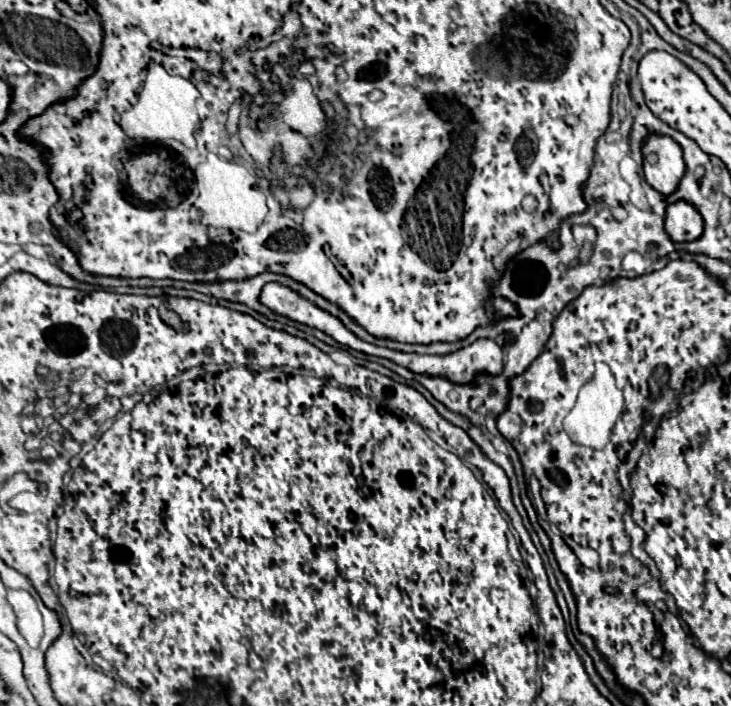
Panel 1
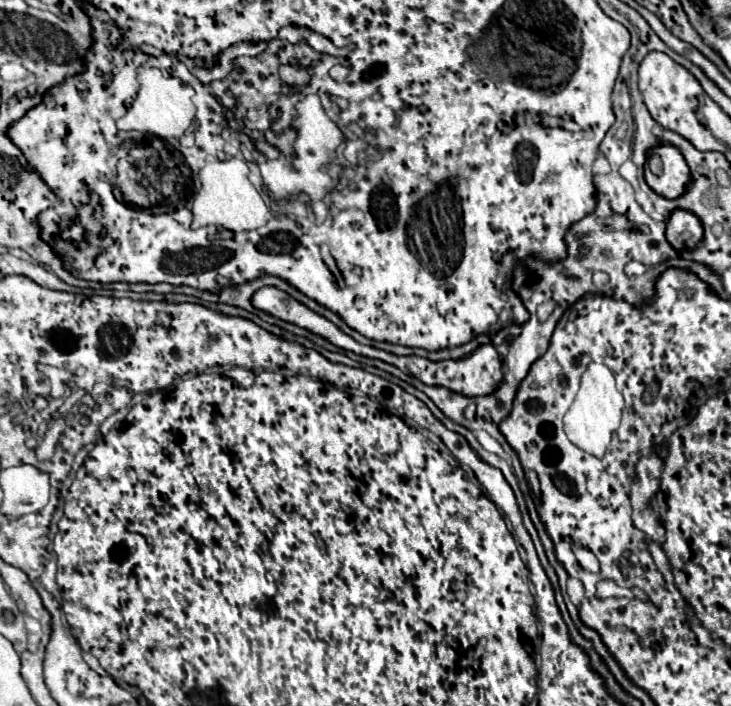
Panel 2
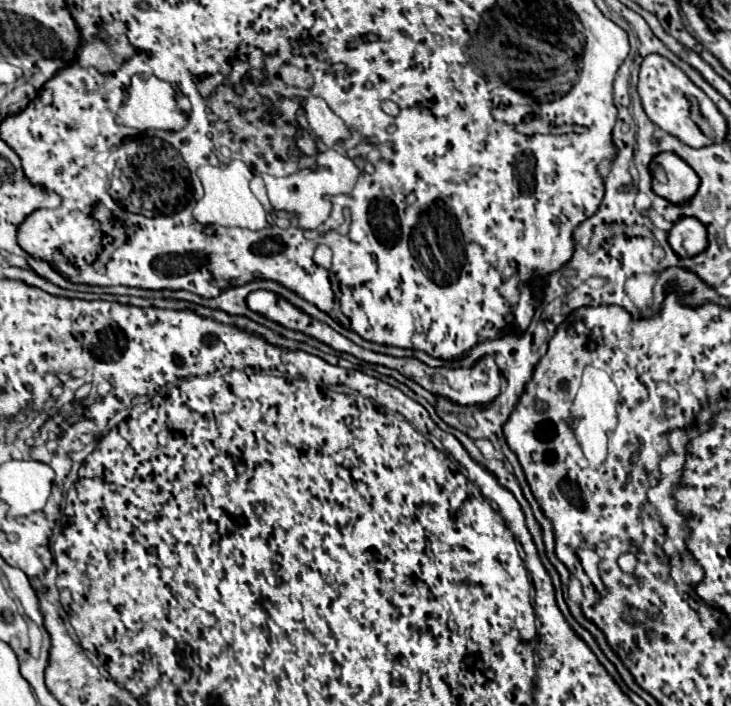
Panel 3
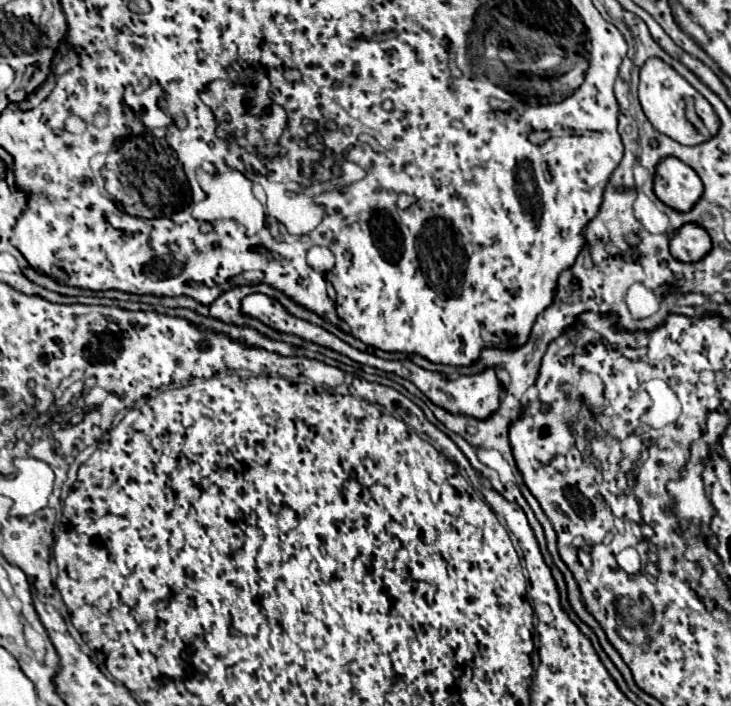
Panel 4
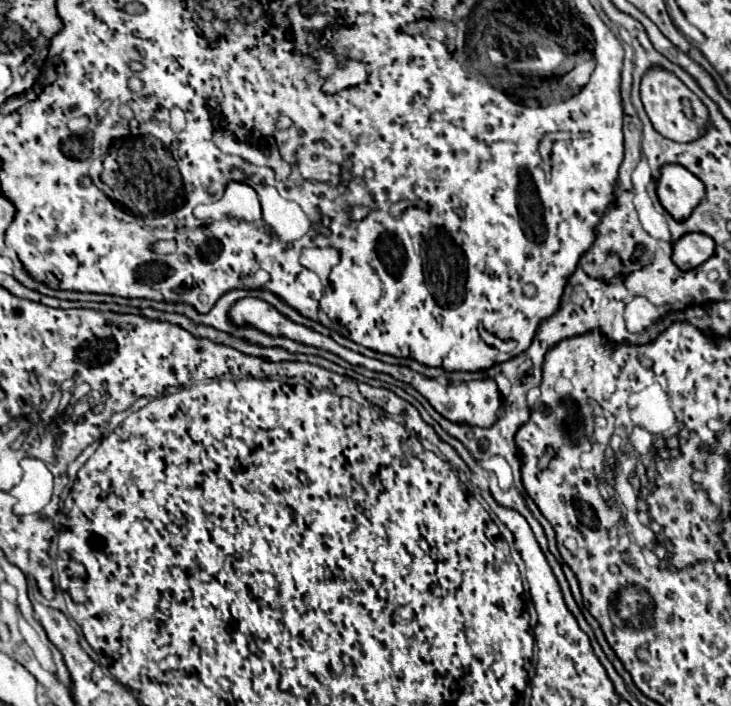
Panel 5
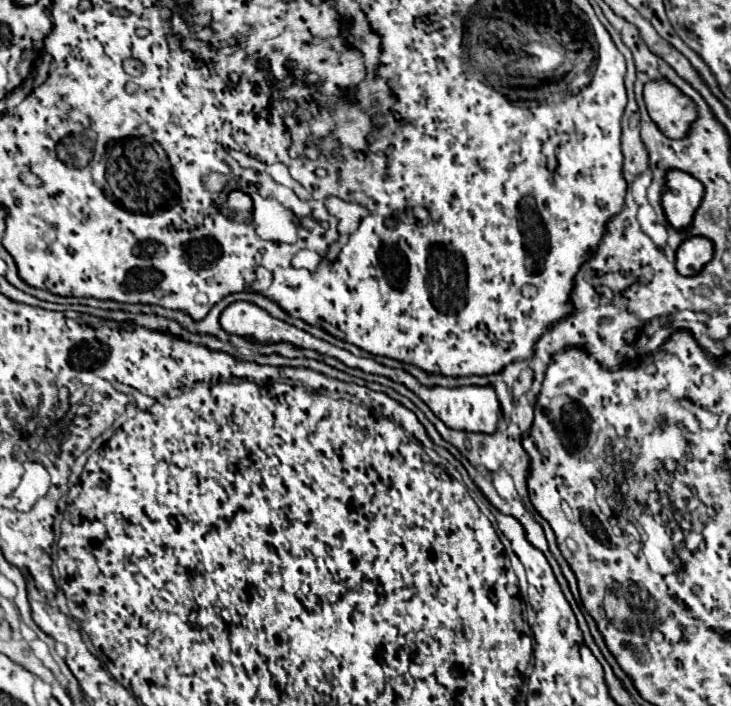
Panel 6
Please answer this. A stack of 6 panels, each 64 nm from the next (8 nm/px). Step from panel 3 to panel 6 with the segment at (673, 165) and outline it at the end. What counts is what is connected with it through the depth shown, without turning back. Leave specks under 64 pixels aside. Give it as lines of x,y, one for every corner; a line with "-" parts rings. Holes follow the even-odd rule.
668,170
664,192
662,192
662,208
666,212
668,222
674,228
688,228
696,208
700,206
704,196
704,186
700,180
682,170

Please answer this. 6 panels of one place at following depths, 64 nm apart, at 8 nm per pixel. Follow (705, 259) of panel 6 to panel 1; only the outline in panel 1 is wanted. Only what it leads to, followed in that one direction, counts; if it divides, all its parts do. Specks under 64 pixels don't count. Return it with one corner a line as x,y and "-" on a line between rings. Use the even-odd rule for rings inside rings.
686,200
672,202
666,208
666,232
674,242
684,242
684,240
696,240
702,234
704,220
692,204

